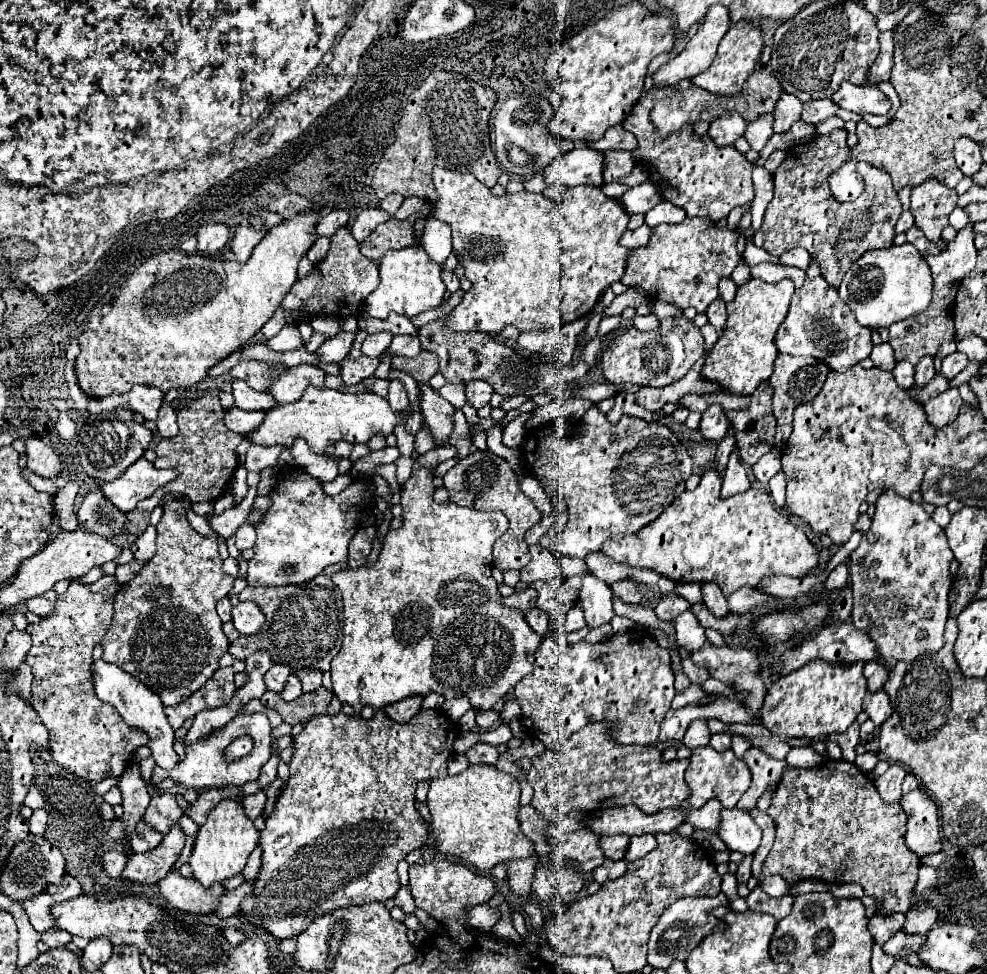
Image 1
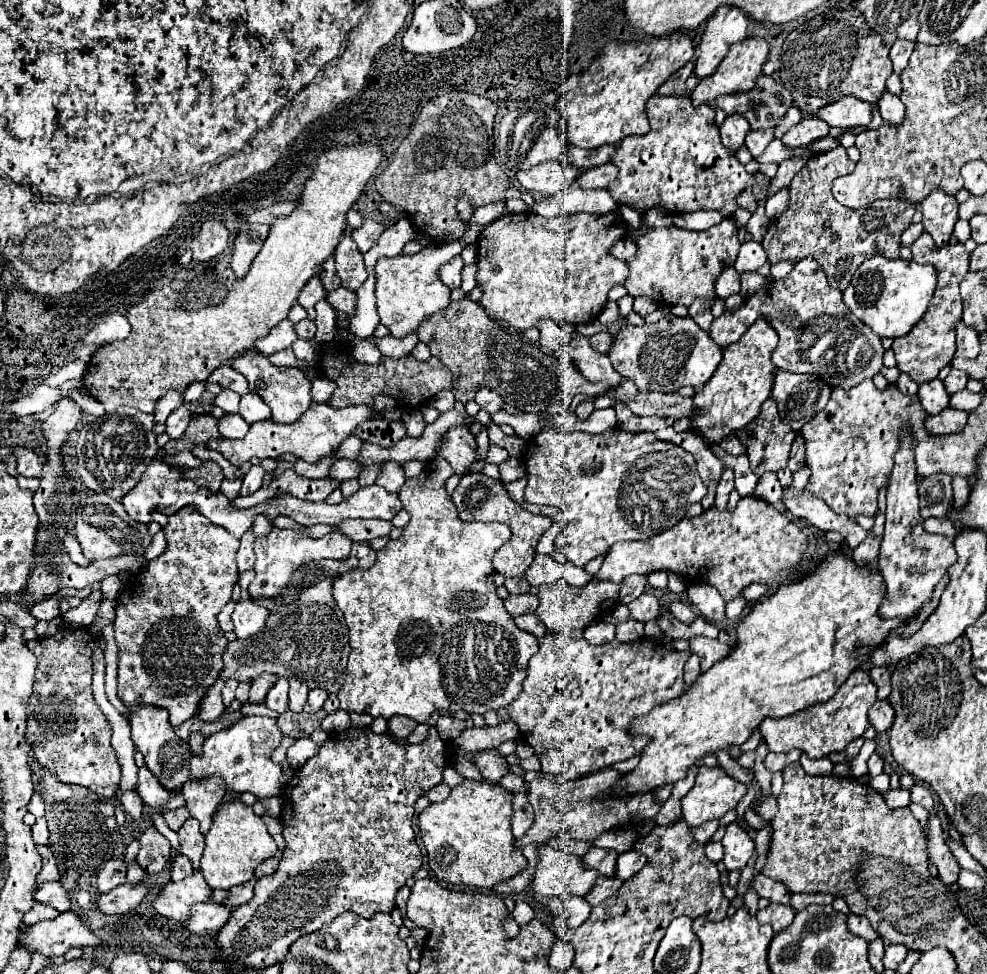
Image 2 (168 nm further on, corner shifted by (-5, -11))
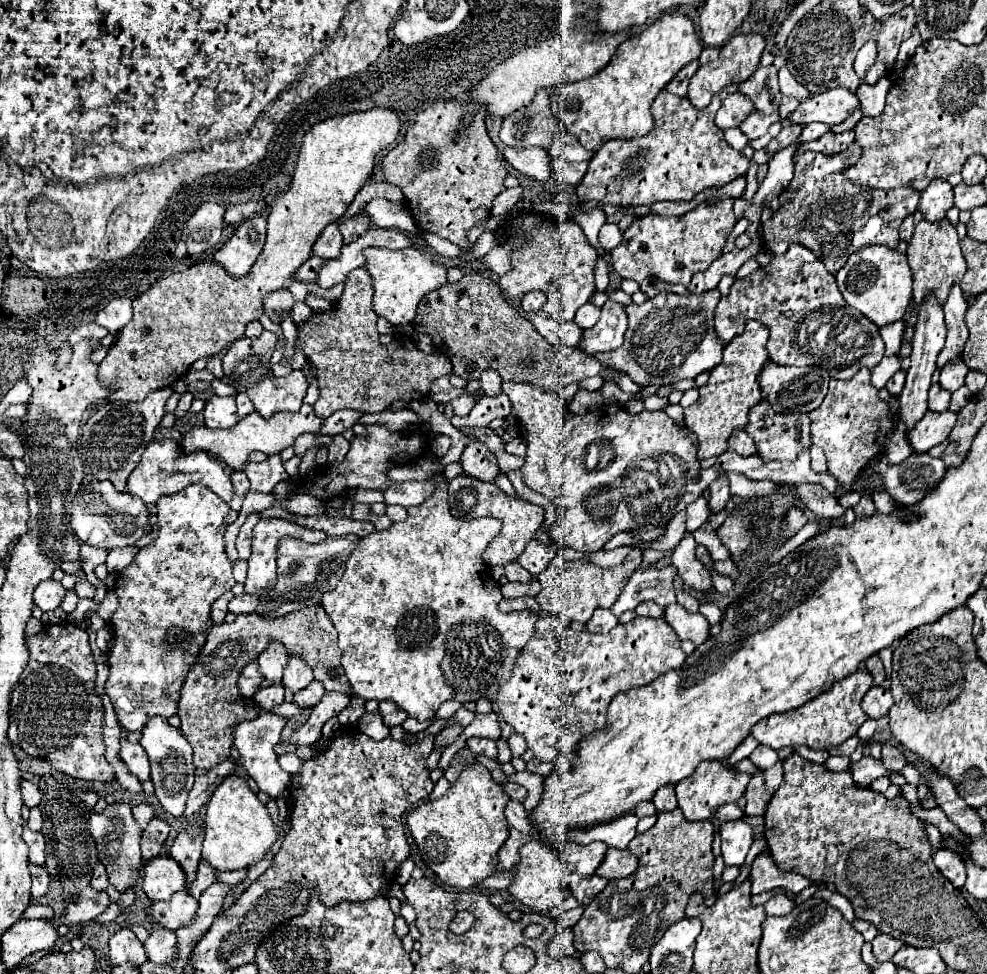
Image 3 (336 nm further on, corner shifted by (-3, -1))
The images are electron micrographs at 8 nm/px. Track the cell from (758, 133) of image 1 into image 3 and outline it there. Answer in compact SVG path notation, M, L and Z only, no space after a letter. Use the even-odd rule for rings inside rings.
M753 111L751 117L747 117L747 121L743 121L743 125L739 127L747 137L749 141L753 139L759 139L767 133L767 129L779 121L779 113L771 113L771 115L763 115L763 113L757 113Z

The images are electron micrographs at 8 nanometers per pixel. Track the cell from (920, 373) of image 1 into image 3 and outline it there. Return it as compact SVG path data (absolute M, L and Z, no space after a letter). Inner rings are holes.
M933 383L931 389L929 389L929 409L931 411L947 411L949 409L949 399L951 399L951 393L945 391L939 383Z

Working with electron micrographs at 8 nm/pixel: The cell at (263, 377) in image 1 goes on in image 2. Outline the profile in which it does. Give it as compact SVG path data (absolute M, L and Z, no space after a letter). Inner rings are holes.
M229 365L217 367L217 371L213 371L213 373L209 375L207 383L217 383L217 385L221 385L223 389L231 389L231 391L235 391L235 393L239 393L239 395L249 393L249 389L247 389L247 379L243 379L243 377L241 377L237 371L233 371Z

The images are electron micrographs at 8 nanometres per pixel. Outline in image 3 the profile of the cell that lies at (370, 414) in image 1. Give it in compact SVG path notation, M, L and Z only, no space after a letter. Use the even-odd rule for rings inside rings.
M307 403L295 413L281 411L281 413L271 415L269 419L259 417L259 413L253 411L253 413L245 415L243 419L239 419L237 425L231 427L231 429L223 429L223 431L221 429L209 429L209 427L191 429L189 433L183 435L181 449L189 451L189 453L193 453L193 451L211 451L211 453L217 453L223 459L223 463L227 463L229 467L241 469L241 465L247 461L251 451L263 451L267 455L279 453L285 447L291 447L299 435L303 435L303 433L319 433L321 427L323 427L323 419L317 417L313 407L307 405Z

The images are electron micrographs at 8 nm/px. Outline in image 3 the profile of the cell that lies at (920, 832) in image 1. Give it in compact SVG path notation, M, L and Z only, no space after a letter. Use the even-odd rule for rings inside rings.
M939 851L937 855L933 855L933 861L935 861L937 869L943 873L943 877L947 877L955 887L965 885L965 865L957 853Z

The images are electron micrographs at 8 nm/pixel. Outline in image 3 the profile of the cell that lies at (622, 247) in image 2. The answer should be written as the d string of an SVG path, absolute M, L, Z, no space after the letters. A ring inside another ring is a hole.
M605 223L599 231L599 243L605 251L613 251L615 245L619 245L623 241L623 233L617 227L617 223Z

